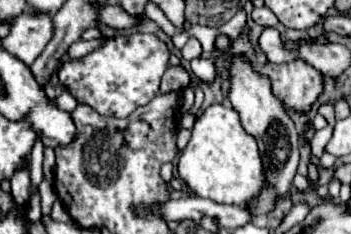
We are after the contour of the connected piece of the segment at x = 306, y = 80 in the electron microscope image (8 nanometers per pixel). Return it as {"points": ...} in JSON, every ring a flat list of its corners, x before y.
{"points":[[295,60,289,64,267,62,267,66,261,68,261,74,271,78,273,92,287,110,307,112,323,92,321,72,303,60]]}

